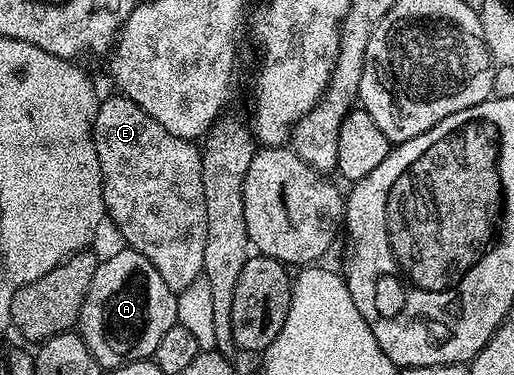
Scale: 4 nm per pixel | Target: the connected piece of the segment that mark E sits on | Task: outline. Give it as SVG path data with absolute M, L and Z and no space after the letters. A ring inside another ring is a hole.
M120 94L112 95L107 97L106 100L104 97L98 103L97 117L93 123L93 145L101 163L101 197L105 203L105 211L108 219L113 219L118 234L125 239L122 241L139 254L143 254L143 258L147 258L147 262L151 262L151 266L155 266L155 270L159 270L159 278L163 278L163 282L167 282L167 286L172 292L180 293L185 287L191 286L196 280L202 279L203 246L207 246L207 206L203 198L201 153L194 141L175 138L175 134L171 134L171 130L163 130L163 126L159 126L159 122L155 122L155 118L151 118L151 114L144 112L135 102L131 102Z

